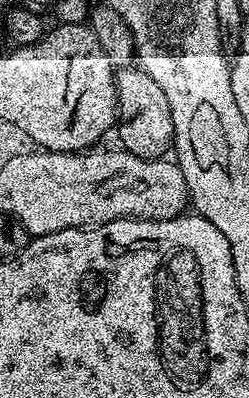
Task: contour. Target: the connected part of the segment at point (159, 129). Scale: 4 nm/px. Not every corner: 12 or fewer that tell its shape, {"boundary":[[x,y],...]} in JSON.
{"boundary":[[140,68],[118,69],[115,135],[157,160],[173,144],[171,104]]}

